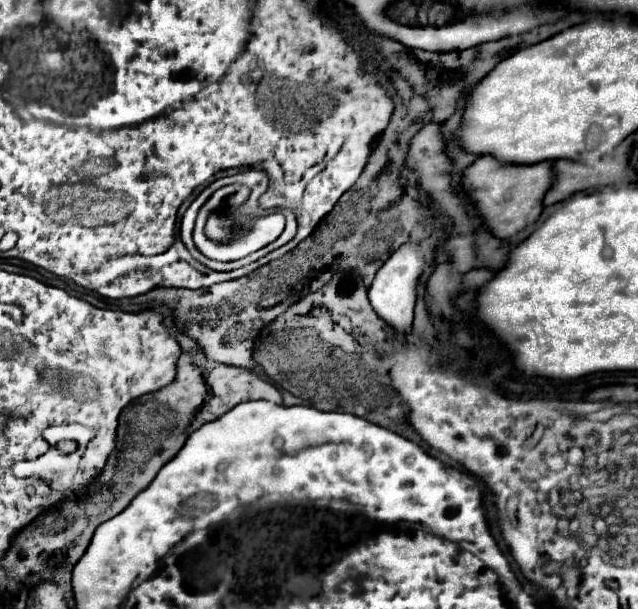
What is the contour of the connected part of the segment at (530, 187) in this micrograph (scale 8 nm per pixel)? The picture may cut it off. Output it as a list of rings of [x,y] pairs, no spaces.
[[[479,157],[463,171],[463,189],[475,201],[475,209],[493,237],[513,237],[539,219],[543,195],[553,181],[551,165],[551,161],[535,165],[501,165],[493,157]]]

